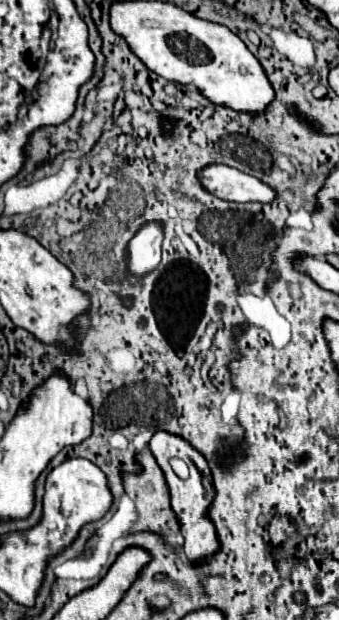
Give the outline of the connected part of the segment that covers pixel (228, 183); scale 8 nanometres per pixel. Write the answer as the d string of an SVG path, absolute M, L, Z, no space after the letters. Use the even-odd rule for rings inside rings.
M208 165L200 171L200 181L210 193L224 201L270 203L276 199L276 193L270 185L228 165Z

